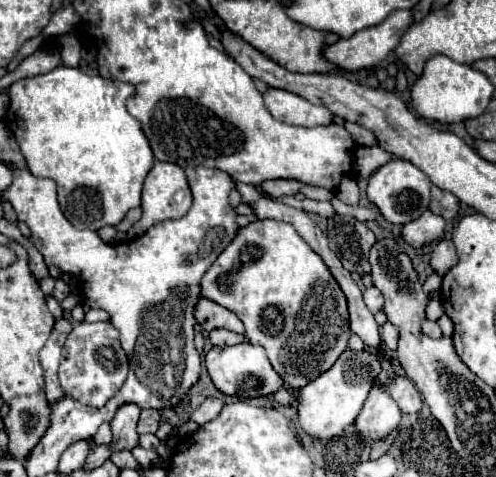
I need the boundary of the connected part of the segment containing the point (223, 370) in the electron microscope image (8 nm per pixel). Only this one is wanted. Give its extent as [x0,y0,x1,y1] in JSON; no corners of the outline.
[206,343,284,397]

